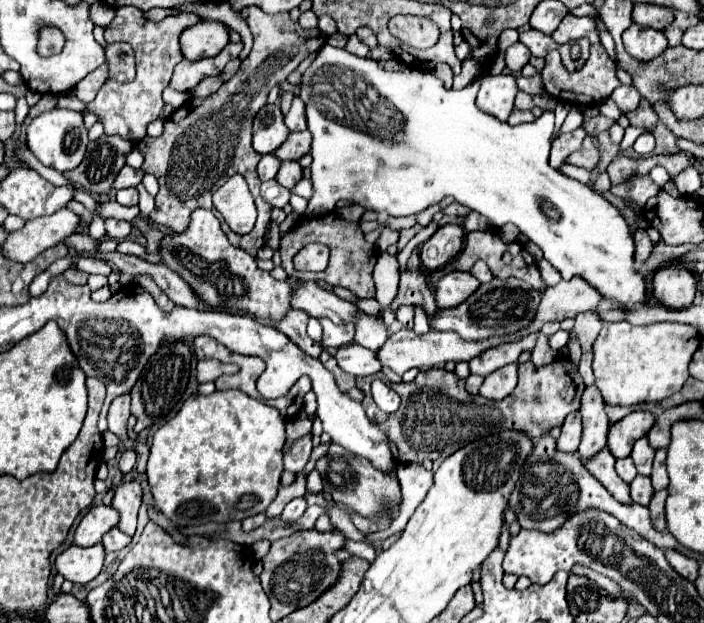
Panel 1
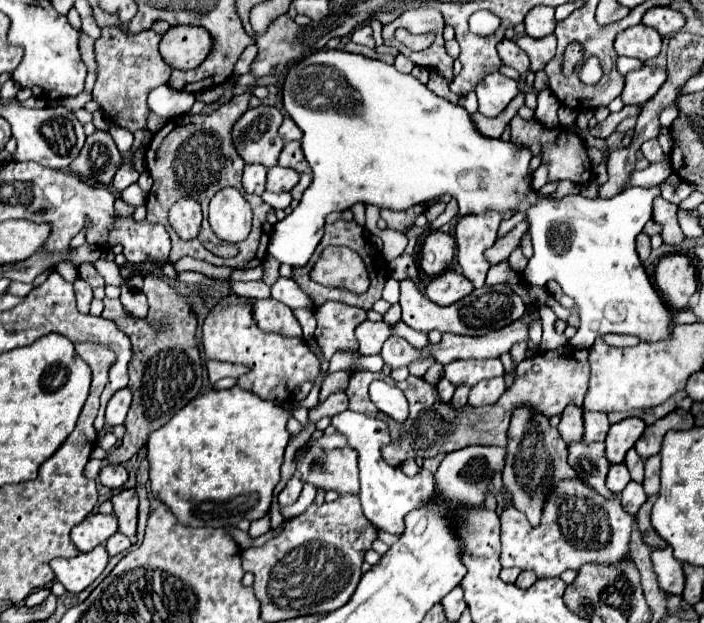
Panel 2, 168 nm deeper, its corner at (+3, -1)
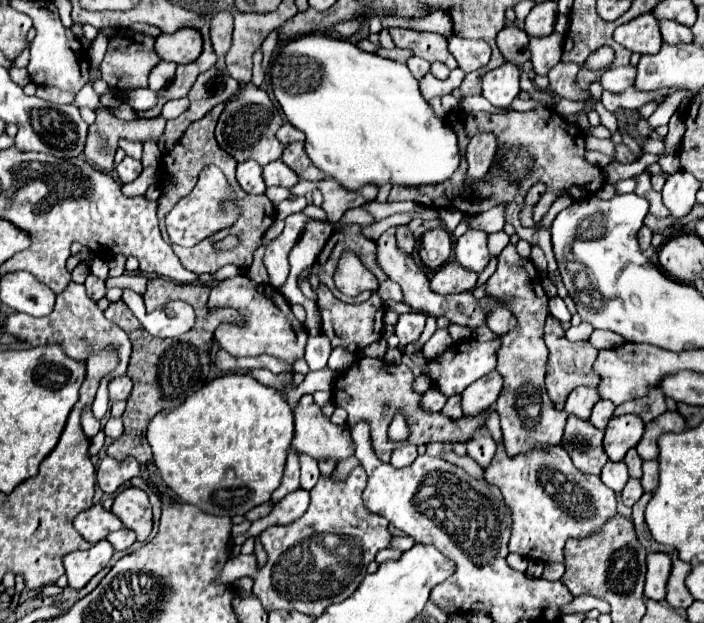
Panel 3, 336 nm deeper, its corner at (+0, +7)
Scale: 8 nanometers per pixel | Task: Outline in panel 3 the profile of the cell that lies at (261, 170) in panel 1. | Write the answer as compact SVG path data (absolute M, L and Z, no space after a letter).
M254 160L238 164L236 178L238 178L238 184L242 186L244 192L248 192L248 194L264 194L266 184L264 184L260 172L262 172L262 166L256 164Z

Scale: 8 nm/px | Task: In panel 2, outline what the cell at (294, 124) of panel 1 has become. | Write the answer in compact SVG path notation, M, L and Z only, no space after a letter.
M285 116L285 118L283 118L283 124L281 124L281 128L279 128L279 134L281 134L281 138L283 138L285 142L301 140L301 136L303 136L301 128L299 128L293 120L289 120L289 116Z

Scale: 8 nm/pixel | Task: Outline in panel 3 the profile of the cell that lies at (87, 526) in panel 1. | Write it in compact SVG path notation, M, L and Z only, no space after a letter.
M92 506L84 512L80 512L74 520L74 528L86 538L90 544L96 544L104 540L110 532L120 530L122 522L112 512L104 510L102 506Z

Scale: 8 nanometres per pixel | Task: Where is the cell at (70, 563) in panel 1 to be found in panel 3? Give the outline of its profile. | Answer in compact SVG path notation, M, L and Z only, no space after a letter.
M100 540L90 550L70 552L64 556L64 568L70 588L84 588L112 558L114 548L108 540Z

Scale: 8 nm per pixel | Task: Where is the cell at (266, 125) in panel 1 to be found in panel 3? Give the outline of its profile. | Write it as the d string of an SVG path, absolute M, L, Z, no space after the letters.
M246 84L244 90L230 102L226 102L224 112L216 124L216 142L224 148L236 162L256 160L260 166L274 162L282 156L284 146L276 140L276 130L282 126L282 118L274 108L268 94L254 84Z

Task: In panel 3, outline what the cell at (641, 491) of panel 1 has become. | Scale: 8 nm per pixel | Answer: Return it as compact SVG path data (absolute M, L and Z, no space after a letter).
M630 478L628 482L626 482L626 486L624 486L624 490L622 490L622 502L626 504L626 506L634 506L638 500L640 500L640 496L644 494L644 490L642 490L642 484L640 484L640 480L636 480L636 478Z

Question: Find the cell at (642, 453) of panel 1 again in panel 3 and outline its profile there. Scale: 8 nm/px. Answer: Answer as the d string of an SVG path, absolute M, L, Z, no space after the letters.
M632 448L626 458L624 458L626 466L628 466L628 474L630 478L642 478L642 458L638 456L638 452Z

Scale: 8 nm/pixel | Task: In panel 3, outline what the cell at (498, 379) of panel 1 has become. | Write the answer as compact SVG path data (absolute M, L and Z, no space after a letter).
M496 370L490 372L488 376L476 380L474 384L470 384L462 392L462 414L478 416L478 414L486 412L498 400L500 388L502 388L502 380Z

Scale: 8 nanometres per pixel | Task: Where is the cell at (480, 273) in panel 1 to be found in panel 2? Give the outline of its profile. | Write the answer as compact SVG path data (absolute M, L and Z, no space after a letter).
M489 212L489 216L461 216L455 226L457 262L475 288L485 284L485 276L491 264L485 260L483 252L497 240L499 224L501 214Z

